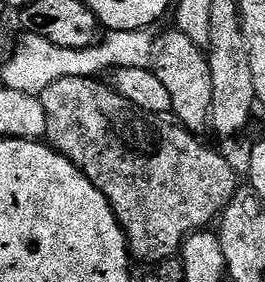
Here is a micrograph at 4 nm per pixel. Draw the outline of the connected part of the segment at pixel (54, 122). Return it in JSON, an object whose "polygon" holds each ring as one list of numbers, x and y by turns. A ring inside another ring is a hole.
{"polygon":[[68,77,59,79,39,94,43,111,47,111,47,131,44,140,56,153,61,153,111,203,115,219,121,224,129,251,141,261,158,263,169,257,176,258,181,246,192,233,204,230,218,220,231,199,237,194,239,182,233,165,221,153,200,145,198,138,180,124,164,116,143,111,135,103,123,99,113,90,112,84,101,82,97,77]]}

